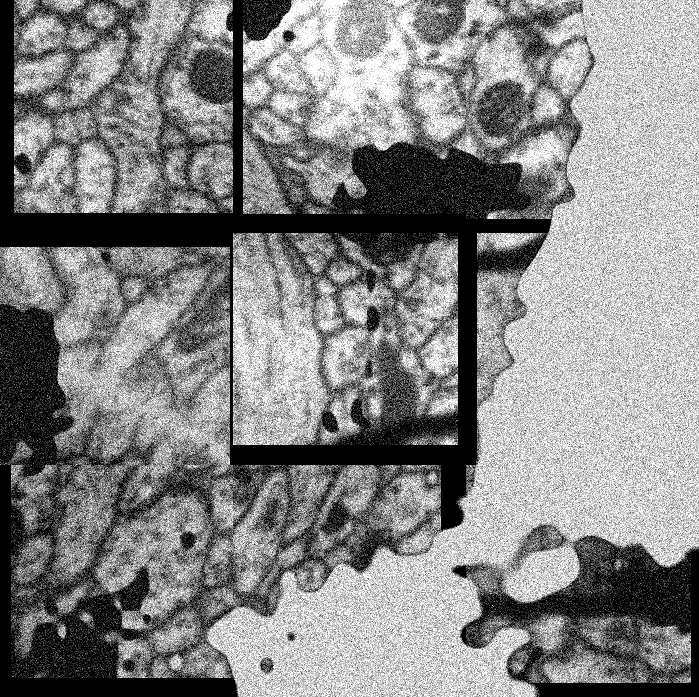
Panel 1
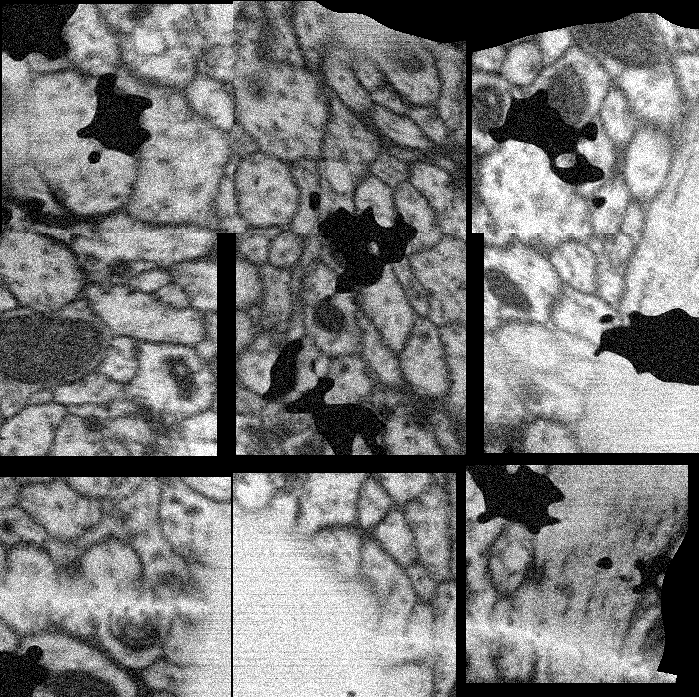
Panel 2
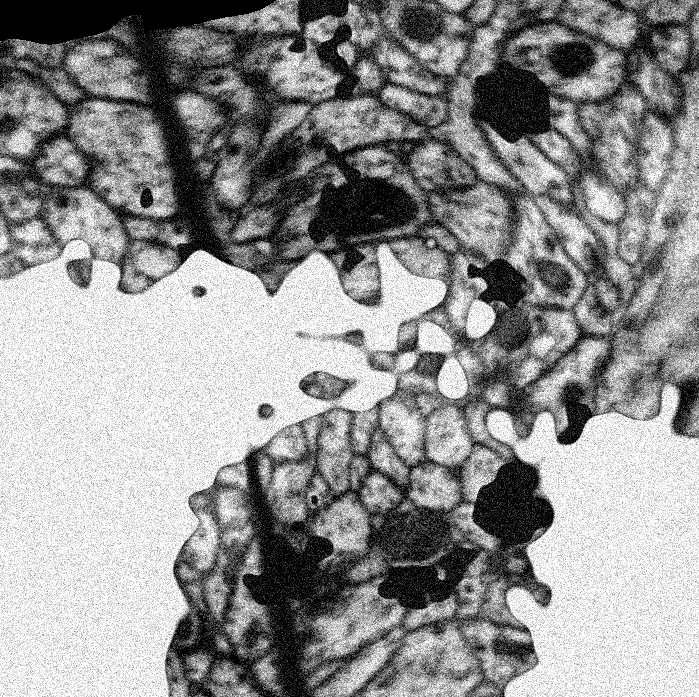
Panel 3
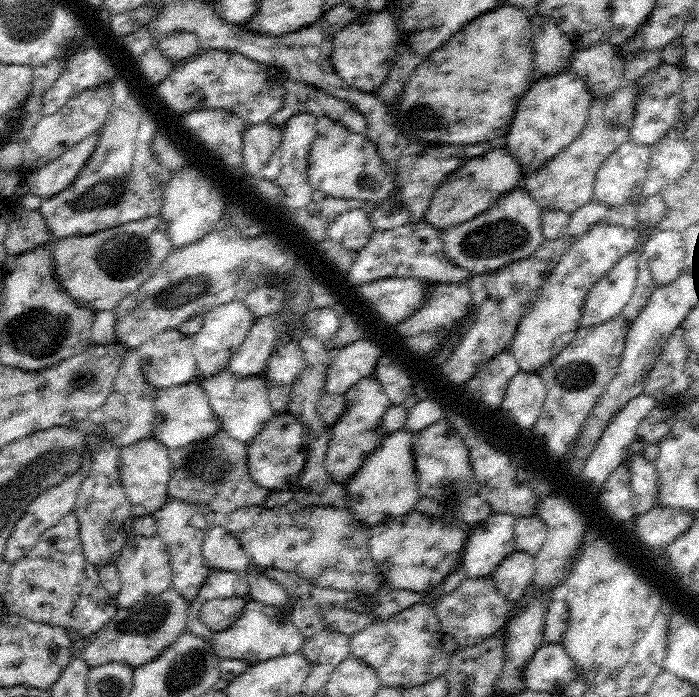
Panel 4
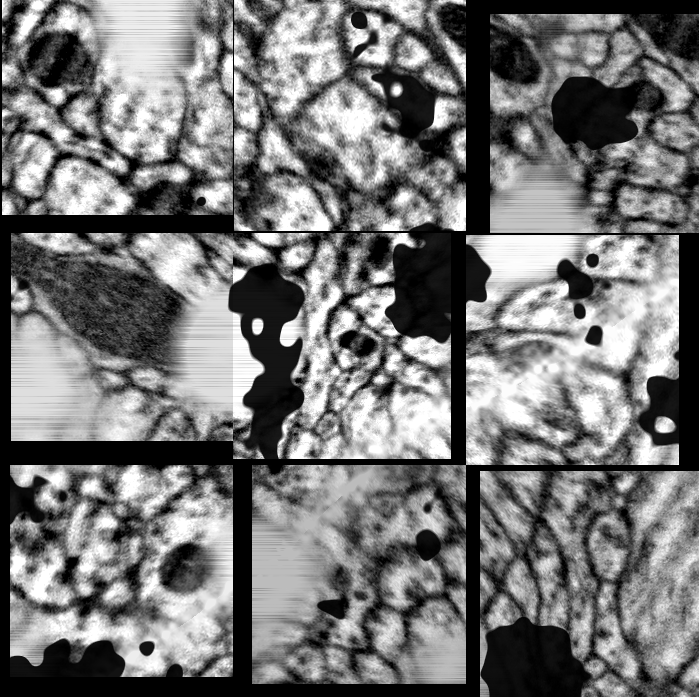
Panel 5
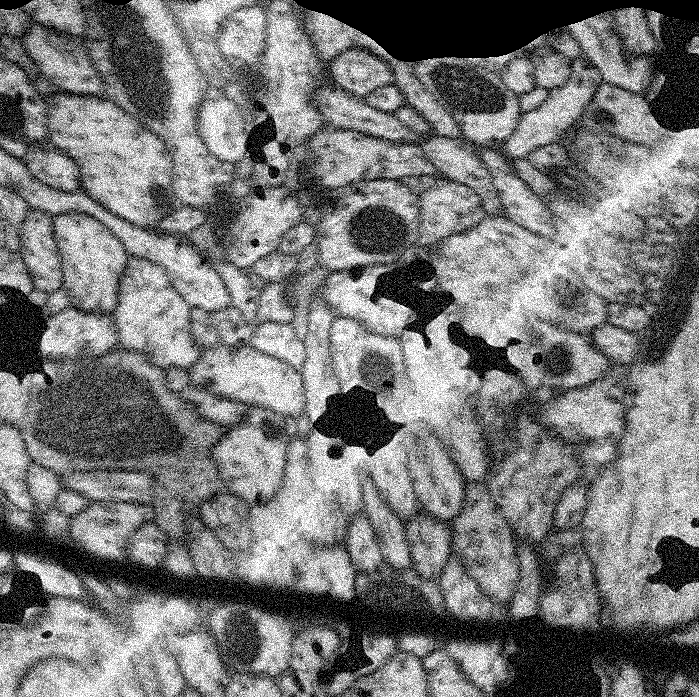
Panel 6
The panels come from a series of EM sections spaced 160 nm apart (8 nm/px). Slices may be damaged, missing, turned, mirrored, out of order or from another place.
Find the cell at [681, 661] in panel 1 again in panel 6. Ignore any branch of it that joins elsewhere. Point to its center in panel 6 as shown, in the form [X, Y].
[3, 456]

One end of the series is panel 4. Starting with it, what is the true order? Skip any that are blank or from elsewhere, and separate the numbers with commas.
4, 3, 6, 5, 2, 1

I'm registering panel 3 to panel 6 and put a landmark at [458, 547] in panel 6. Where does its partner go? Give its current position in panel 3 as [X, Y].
[466, 482]

